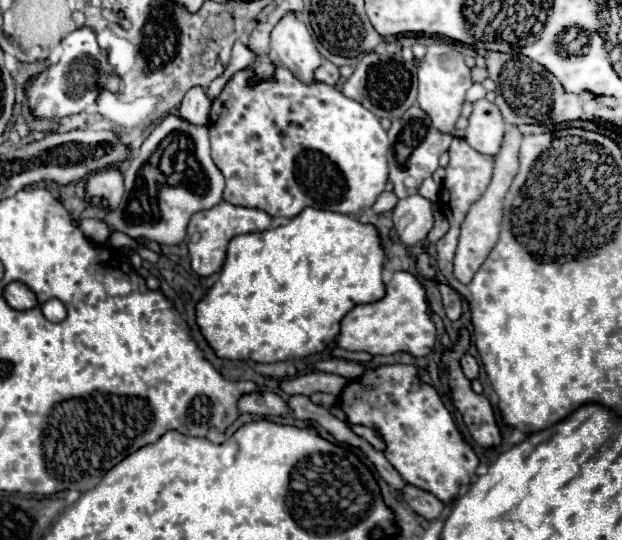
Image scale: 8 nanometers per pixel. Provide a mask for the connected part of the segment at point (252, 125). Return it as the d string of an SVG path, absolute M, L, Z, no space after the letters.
M277 62L275 80L259 80L253 84L251 78L251 66L239 70L213 100L209 116L211 156L225 176L223 200L285 218L297 216L307 206L355 216L363 208L371 208L387 184L389 140L379 118L359 102L343 96L335 86L317 80L303 84L289 68Z

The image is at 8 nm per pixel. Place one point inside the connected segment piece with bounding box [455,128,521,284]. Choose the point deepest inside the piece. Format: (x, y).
(481, 228)

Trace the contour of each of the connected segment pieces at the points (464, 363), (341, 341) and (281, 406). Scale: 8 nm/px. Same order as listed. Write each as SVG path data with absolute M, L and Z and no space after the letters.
M465 354L461 358L461 368L463 368L463 372L465 372L465 376L469 380L475 380L479 376L479 364L477 364L477 360L471 354Z
M395 272L385 288L385 296L373 304L355 306L343 320L337 346L347 352L369 352L373 356L407 352L415 358L427 356L435 344L435 324L427 314L427 294L415 276Z
M259 390L259 392L251 392L247 396L241 396L237 408L239 408L239 412L255 414L259 418L283 416L287 412L285 400L269 390Z

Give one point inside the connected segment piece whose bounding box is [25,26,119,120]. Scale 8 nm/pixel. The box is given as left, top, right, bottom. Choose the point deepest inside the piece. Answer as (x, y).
(74, 83)

